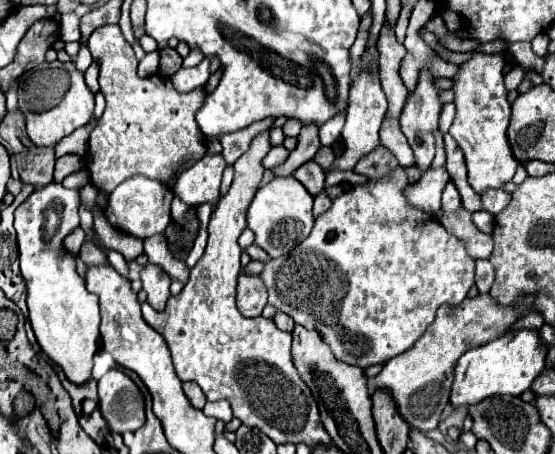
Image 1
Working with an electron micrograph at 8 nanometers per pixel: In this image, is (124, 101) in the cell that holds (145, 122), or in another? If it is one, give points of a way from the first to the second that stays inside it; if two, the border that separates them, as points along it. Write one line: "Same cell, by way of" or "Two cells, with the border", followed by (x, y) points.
Same cell, by way of (140, 106)

